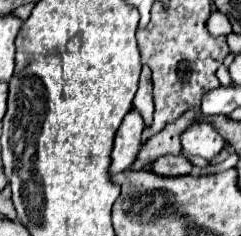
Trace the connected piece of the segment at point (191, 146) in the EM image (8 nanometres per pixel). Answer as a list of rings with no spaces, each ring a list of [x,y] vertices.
[[[193,122],[183,134],[181,134],[181,146],[187,154],[203,156],[205,160],[213,160],[221,148],[223,138],[213,130],[209,122]]]

